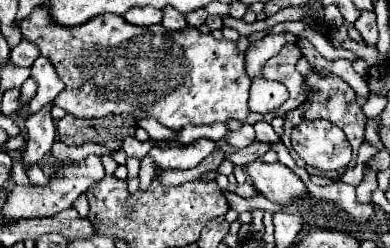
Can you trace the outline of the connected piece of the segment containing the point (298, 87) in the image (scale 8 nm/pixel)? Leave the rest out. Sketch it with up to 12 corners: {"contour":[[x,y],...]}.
{"contour":[[288,44],[262,68],[266,80],[289,92],[274,116],[298,108],[308,98],[304,76],[296,70],[302,56]]}

